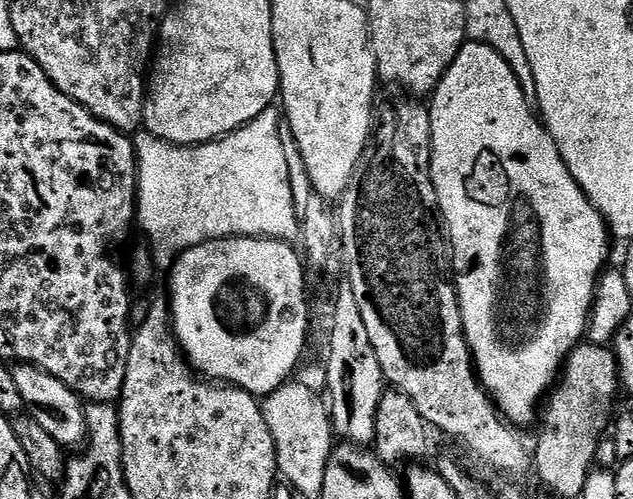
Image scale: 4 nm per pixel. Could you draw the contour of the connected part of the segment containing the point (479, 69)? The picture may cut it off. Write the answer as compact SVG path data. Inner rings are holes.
M468 40L463 50L457 55L457 59L453 59L453 63L439 81L439 86L435 88L430 98L429 108L431 111L431 178L439 200L445 237L449 242L449 261L453 266L455 293L459 296L461 323L467 347L475 363L479 381L491 396L491 400L495 402L496 409L512 426L527 425L531 420L532 422L536 420L541 409L541 402L556 384L561 373L561 366L566 362L568 354L584 340L588 332L588 317L591 316L597 278L607 265L605 264L607 241L609 242L607 223L595 210L595 205L581 191L569 167L565 167L565 159L561 159L557 143L547 133L547 126L538 116L529 111L517 75L493 47Z

